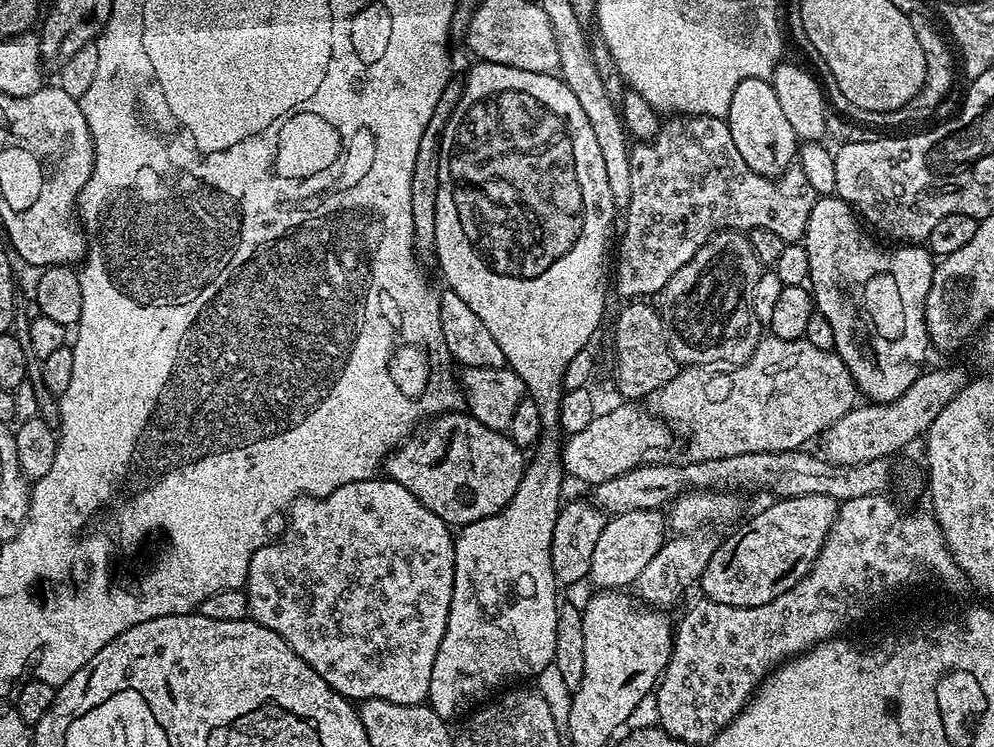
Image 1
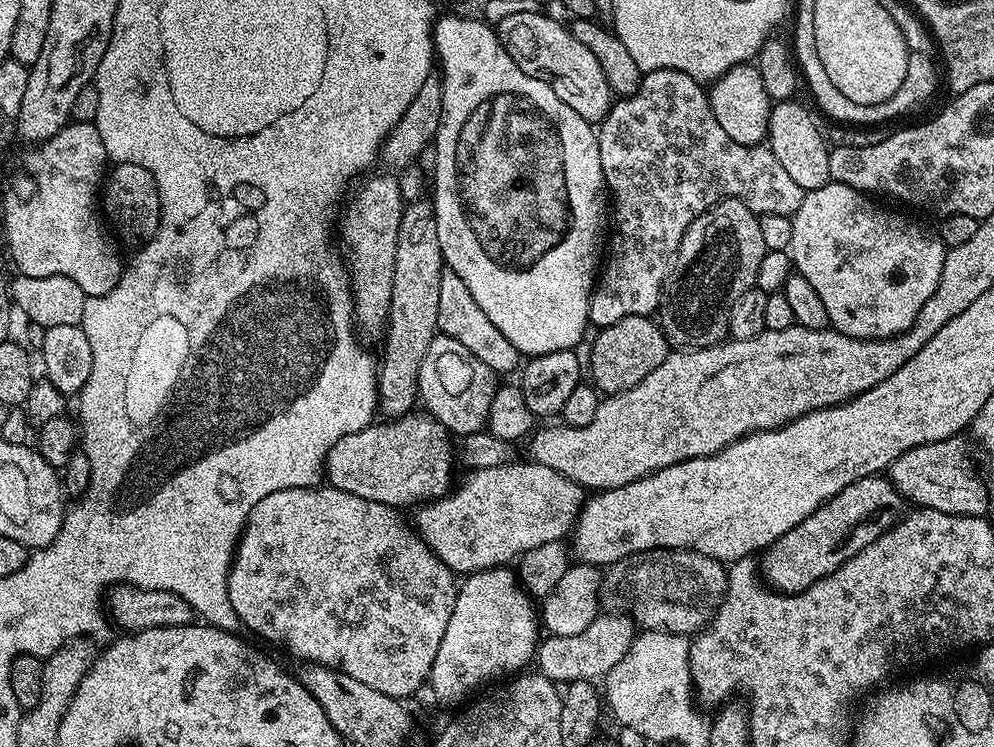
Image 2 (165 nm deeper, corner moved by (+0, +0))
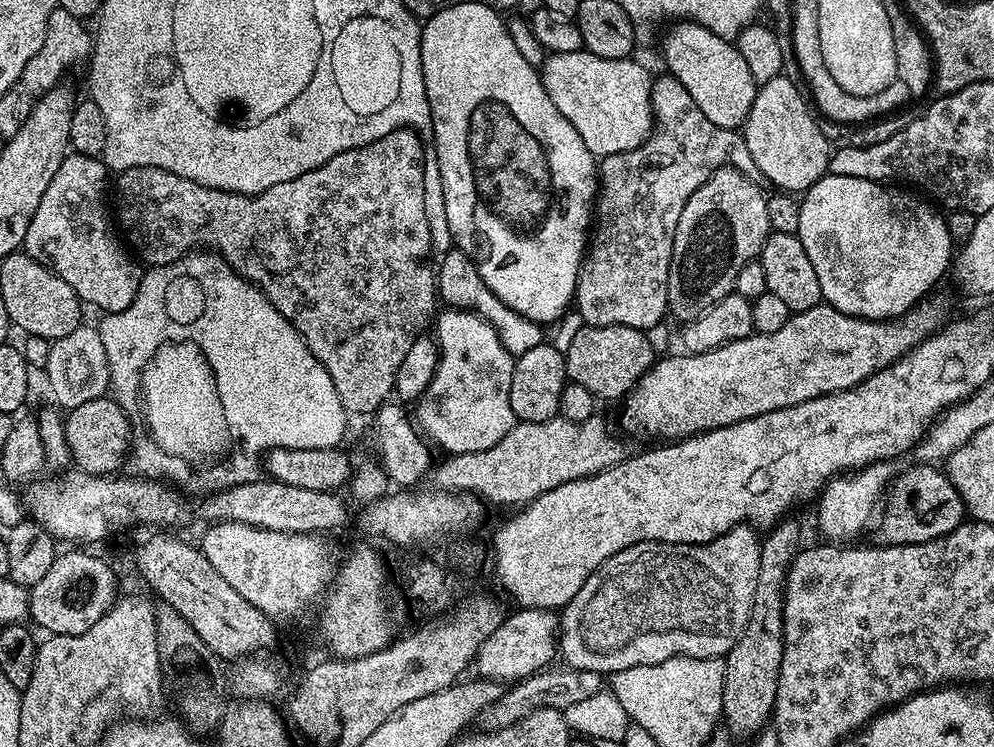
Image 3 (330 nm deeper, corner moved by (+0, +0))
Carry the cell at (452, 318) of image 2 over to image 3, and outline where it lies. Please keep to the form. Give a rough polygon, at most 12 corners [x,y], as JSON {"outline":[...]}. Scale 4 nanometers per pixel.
{"outline":[[452,246],[434,272],[439,299],[494,326],[513,358],[545,343]]}

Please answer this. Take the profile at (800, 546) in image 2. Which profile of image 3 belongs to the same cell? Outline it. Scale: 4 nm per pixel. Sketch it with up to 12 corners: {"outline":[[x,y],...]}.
{"outline":[[916,462],[891,481],[877,545],[941,540],[965,523],[947,471]]}

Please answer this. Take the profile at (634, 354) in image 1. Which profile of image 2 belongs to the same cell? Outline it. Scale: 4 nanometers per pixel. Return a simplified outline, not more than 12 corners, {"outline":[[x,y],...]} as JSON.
{"outline":[[652,316],[595,333],[586,368],[613,396],[658,370],[670,345]]}

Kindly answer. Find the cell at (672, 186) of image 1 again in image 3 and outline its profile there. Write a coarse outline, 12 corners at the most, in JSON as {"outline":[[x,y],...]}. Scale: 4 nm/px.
{"outline":[[667,74],[654,131],[598,164],[574,308],[652,330],[682,206],[720,168],[760,176]]}

